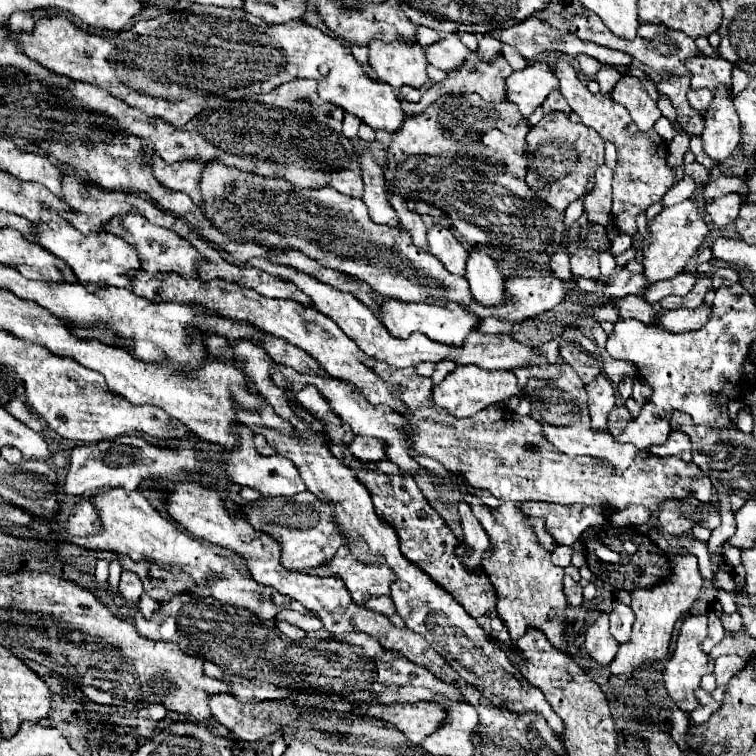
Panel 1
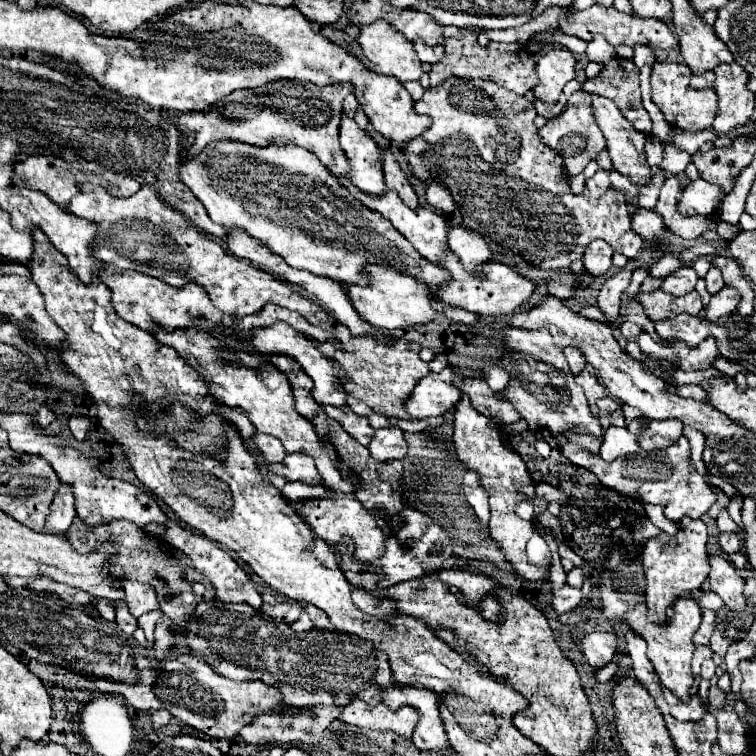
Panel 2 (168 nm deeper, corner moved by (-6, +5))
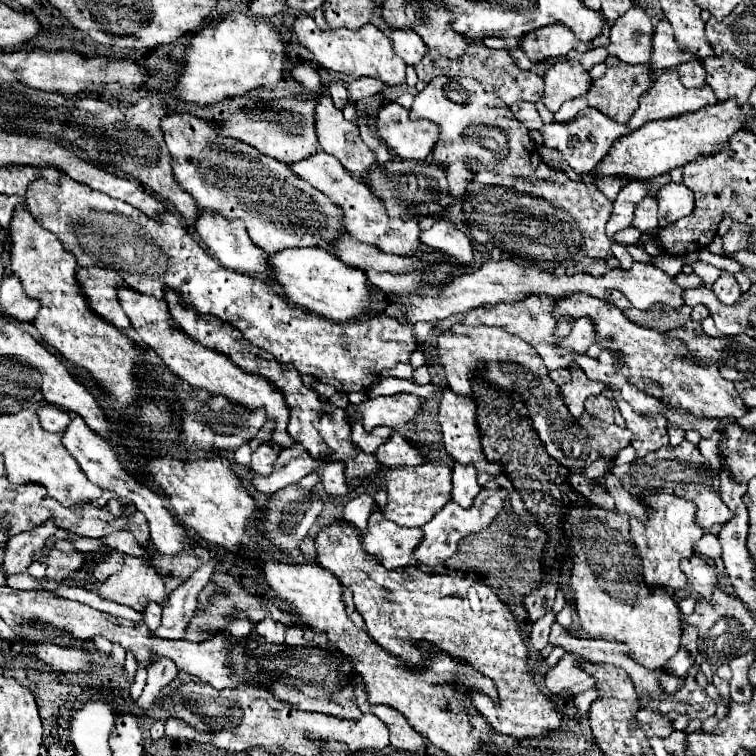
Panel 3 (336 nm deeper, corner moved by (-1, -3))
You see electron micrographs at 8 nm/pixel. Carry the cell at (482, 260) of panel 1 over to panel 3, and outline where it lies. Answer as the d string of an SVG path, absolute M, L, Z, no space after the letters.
M437 220L429 230L423 230L419 234L421 244L441 250L449 256L455 256L461 264L471 264L473 262L473 244L467 238L465 232L461 232L455 224Z

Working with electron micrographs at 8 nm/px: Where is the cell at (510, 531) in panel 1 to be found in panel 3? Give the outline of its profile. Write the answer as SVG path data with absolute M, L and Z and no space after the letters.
M445 388L441 404L439 404L439 424L441 424L445 448L451 454L451 458L459 464L473 464L479 470L479 484L481 486L485 482L493 480L495 474L501 474L499 466L495 466L483 458L483 450L481 450L481 442L479 442L479 430L475 430L475 402L469 396L459 396L459 394L451 392L449 388Z

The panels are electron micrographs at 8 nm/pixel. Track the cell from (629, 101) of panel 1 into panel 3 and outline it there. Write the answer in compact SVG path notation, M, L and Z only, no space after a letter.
M607 56L607 74L599 80L593 82L591 90L579 98L573 98L569 102L565 102L561 106L559 112L555 112L555 122L569 122L571 118L575 118L579 114L579 110L591 106L597 108L601 114L609 116L611 120L619 122L619 124L627 124L631 114L639 108L639 98L653 86L653 72L651 66L633 66L633 64L625 64L619 58Z

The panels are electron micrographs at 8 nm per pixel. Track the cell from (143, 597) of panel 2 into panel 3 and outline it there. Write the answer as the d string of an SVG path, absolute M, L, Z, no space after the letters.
M147 606L145 612L143 612L143 622L151 628L151 630L157 630L159 624L161 624L161 606Z

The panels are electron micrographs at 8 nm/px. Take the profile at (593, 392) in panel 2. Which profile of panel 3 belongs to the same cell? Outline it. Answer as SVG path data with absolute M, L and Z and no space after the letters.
M571 366L571 380L567 384L561 386L561 398L565 400L567 408L571 414L575 414L579 418L579 414L583 414L583 402L591 396L591 394L599 394L605 390L603 382L597 380L589 380L583 370L579 370L579 366Z

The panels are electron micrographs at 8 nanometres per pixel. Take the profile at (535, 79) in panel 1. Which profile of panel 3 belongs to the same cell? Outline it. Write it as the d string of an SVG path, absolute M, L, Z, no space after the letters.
M565 60L547 70L543 76L545 94L541 102L549 112L557 112L563 102L585 94L591 88L589 72L577 60Z

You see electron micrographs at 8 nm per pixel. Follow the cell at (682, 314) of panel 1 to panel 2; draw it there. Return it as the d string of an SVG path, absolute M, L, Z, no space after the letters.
M724 286L722 292L710 298L710 304L704 308L704 312L698 318L706 322L718 322L722 316L732 314L738 300L740 300L740 294L736 294L736 290L732 290L730 286Z

